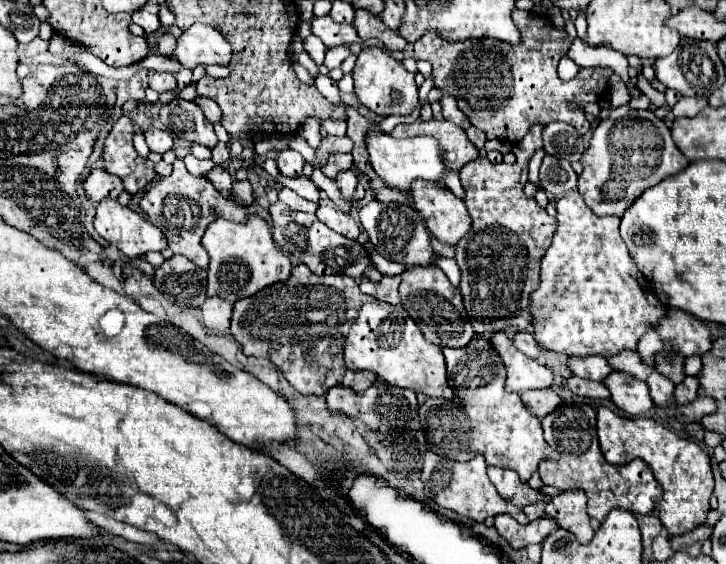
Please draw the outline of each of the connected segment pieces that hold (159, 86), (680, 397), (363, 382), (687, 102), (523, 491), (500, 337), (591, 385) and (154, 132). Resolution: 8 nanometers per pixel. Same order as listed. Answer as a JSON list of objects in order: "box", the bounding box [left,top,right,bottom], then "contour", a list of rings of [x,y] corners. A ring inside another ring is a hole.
[{"box":[149,72,177,92],"contour":[[[153,72],[149,78],[149,86],[155,92],[165,92],[165,90],[177,88],[177,82],[175,82],[173,74],[169,74],[169,72]]]},{"box":[675,376,699,404],"contour":[[[687,376],[677,388],[675,388],[675,402],[677,404],[689,404],[697,398],[697,388],[699,388],[699,382],[697,378],[693,376]]]},{"box":[353,370,375,390],"contour":[[[363,370],[363,372],[355,372],[353,374],[353,386],[357,388],[357,390],[365,390],[365,388],[369,388],[373,382],[375,382],[375,374],[373,372],[369,372],[369,370]],[[361,386],[361,388],[359,388]]]},{"box":[671,96,707,118],"contour":[[[683,96],[673,108],[671,108],[671,112],[673,112],[673,116],[677,118],[677,116],[695,116],[695,114],[699,114],[703,108],[707,106],[707,98],[699,98],[699,96],[695,96],[695,98],[687,98],[687,96]]]},{"box":[487,466,551,508],"contour":[[[489,466],[487,474],[489,474],[491,482],[495,484],[495,488],[499,490],[499,494],[519,508],[523,508],[531,502],[549,502],[551,500],[551,496],[547,496],[539,490],[533,490],[527,482],[521,482],[513,470]]]},{"box":[491,332,555,394],"contour":[[[497,332],[491,338],[491,344],[499,352],[507,368],[507,390],[509,392],[519,394],[525,390],[543,390],[543,388],[553,386],[555,382],[553,370],[525,356],[523,352],[519,352],[505,332]]]},{"box":[567,376,609,398],"contour":[[[571,376],[567,380],[567,386],[573,394],[579,396],[587,396],[587,398],[609,398],[609,390],[601,384],[601,382],[593,382],[593,380],[583,380],[579,376]]]},{"box":[143,126,173,154],"contour":[[[151,126],[151,128],[147,128],[143,134],[145,134],[147,146],[151,148],[151,152],[163,154],[163,152],[171,150],[171,146],[173,146],[173,138],[171,138],[171,134],[165,132],[165,130],[159,130],[159,128]]]}]

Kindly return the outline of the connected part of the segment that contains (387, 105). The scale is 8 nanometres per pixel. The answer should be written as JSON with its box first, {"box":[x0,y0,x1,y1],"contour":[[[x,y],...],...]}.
{"box":[353,48,419,116],"contour":[[[379,48],[361,50],[361,54],[357,56],[357,64],[353,68],[353,80],[355,80],[355,94],[359,102],[379,116],[391,116],[391,114],[407,116],[415,110],[419,102],[413,74],[407,72],[399,60],[391,58]]]}

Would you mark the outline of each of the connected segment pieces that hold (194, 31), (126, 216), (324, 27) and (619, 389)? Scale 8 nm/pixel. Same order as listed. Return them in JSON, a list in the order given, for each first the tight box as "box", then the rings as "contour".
[{"box":[173,24,231,68],"contour":[[[193,24],[177,38],[173,56],[187,68],[195,68],[199,64],[227,66],[231,60],[231,46],[215,28],[207,24]]]},{"box":[95,200,167,258],"contour":[[[103,200],[97,204],[95,230],[129,258],[143,256],[149,250],[161,252],[167,246],[167,240],[157,226],[129,206],[121,206],[117,200]]]},{"box":[313,16,359,46],"contour":[[[331,16],[313,18],[313,34],[321,38],[325,46],[349,46],[357,42],[359,36],[351,24],[337,24]]]},{"box":[603,372,653,416],"contour":[[[613,372],[607,380],[603,380],[603,384],[611,390],[611,400],[631,416],[641,416],[653,406],[649,388],[643,380],[631,378],[623,372]]]}]

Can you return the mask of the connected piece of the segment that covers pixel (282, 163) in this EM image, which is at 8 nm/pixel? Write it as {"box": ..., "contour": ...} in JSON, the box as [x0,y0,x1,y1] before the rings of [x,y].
{"box":[277,148,305,176],"contour":[[[287,148],[283,152],[279,152],[279,158],[277,158],[277,166],[279,166],[279,172],[283,176],[299,176],[301,170],[303,170],[303,164],[305,160],[301,158],[299,152]]]}

